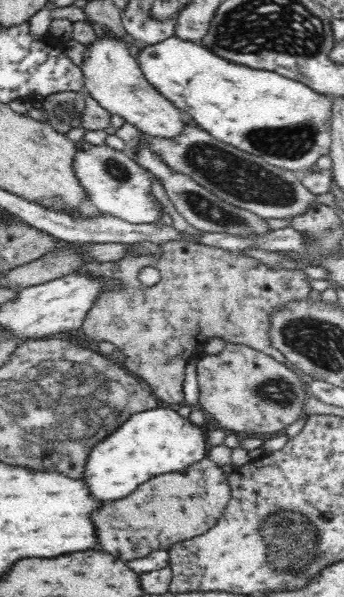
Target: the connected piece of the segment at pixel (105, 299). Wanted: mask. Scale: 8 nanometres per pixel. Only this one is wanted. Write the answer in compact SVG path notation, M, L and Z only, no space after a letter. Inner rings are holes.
M167 242L160 246L163 250L161 256L156 255L129 255L118 261L97 262L89 261L80 270L75 272L88 272L91 276L108 276L122 280L124 287L115 291L105 291L100 294L92 309L87 313L82 328L57 332L45 339L57 338L73 342L83 349L111 357L121 364L126 371L141 377L150 386L153 394L171 404L184 404L185 393L185 366L194 356L195 348L205 344L210 338L219 337L227 343L245 345L261 351L269 357L285 365L287 360L281 351L275 349L267 337L269 330L269 314L291 300L308 298L313 290L311 278L301 269L273 270L265 263L251 257L243 257L232 251L192 244L191 242ZM146 266L157 268L160 281L153 285L145 285L139 279L139 271Z

